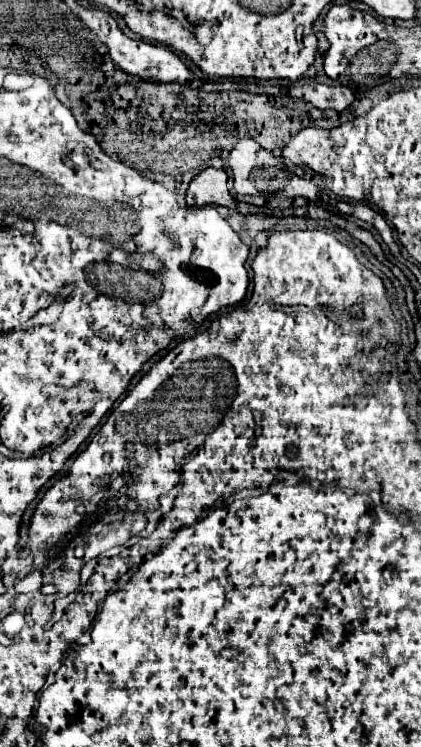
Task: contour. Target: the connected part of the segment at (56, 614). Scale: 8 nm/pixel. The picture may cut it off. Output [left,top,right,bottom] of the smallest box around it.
[46,592,77,628]

